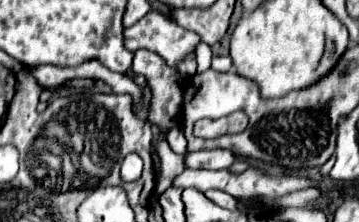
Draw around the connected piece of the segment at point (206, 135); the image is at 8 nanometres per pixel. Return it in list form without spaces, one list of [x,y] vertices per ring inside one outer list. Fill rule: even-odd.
[[[242,111],[234,112],[219,119],[200,119],[194,125],[193,133],[203,139],[214,139],[228,133],[239,133],[246,129],[248,117]],[[240,117],[240,125],[238,125]]]

